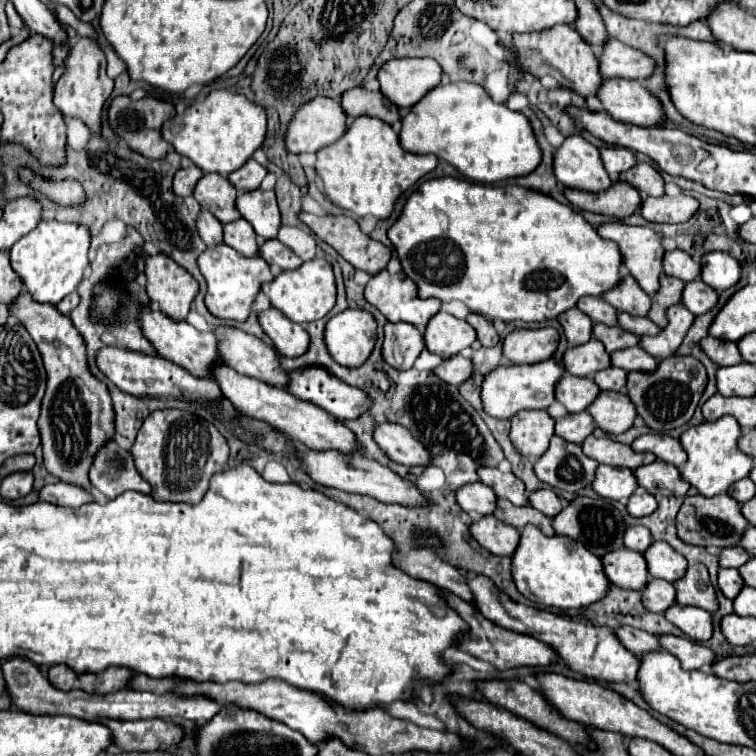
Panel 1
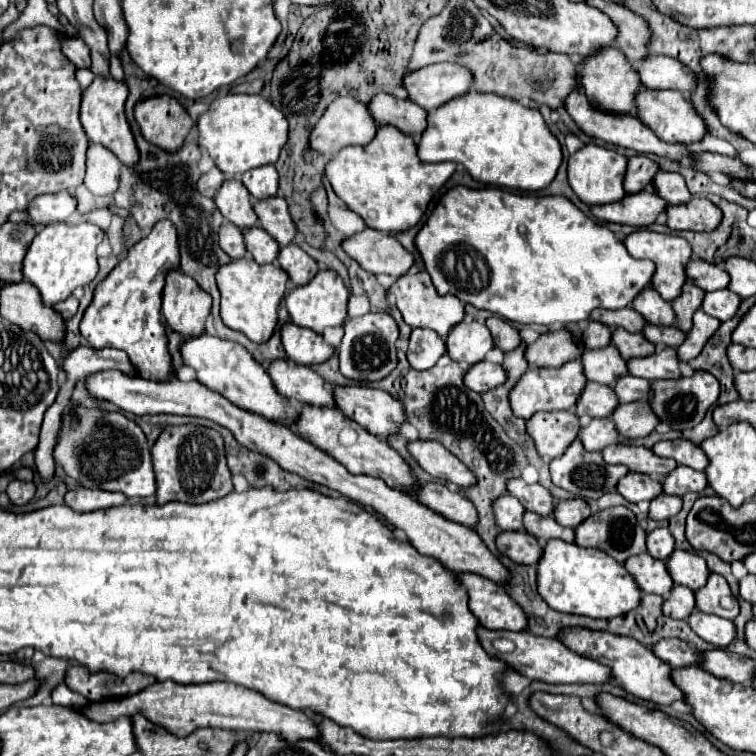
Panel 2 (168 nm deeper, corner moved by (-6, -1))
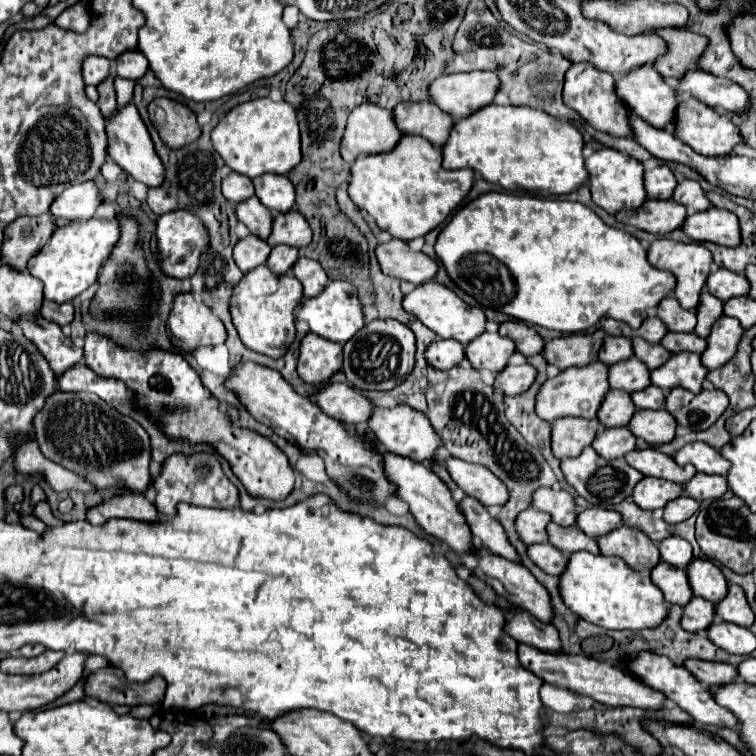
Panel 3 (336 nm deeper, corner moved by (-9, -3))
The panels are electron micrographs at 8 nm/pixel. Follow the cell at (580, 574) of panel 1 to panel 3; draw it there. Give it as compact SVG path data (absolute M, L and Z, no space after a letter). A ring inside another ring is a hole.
M584 550L572 552L564 572L560 574L558 588L562 602L574 614L608 630L656 628L668 612L660 588L656 588L648 576L634 572L616 556L590 554Z

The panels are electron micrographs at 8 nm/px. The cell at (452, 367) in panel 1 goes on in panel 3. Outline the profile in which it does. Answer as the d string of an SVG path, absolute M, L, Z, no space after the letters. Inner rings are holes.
M528 362L521 365L507 364L500 374L496 374L494 388L498 388L506 396L526 392L536 378L536 370Z

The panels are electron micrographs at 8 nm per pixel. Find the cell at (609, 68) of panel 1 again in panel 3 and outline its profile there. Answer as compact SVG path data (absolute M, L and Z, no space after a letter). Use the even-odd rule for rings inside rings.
M688 70L676 84L678 96L692 96L710 108L718 108L724 112L740 112L748 108L748 94L742 86L728 78L718 78L710 72Z

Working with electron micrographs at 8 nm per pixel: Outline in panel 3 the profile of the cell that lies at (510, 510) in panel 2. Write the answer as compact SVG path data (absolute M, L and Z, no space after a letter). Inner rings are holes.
M526 508L516 516L516 532L520 532L520 540L524 544L544 542L546 540L546 524L550 522L550 516L546 512Z

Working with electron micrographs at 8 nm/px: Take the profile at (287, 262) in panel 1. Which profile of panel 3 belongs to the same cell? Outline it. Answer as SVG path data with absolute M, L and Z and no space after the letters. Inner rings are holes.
M300 256L296 260L296 264L292 266L292 274L302 282L302 286L304 286L304 298L312 298L312 296L320 294L320 290L328 282L328 276L320 268L320 264L316 264L316 260L306 258L306 256Z

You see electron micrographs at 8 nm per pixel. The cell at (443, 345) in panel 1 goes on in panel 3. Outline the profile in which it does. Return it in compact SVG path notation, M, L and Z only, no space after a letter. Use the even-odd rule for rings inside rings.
M482 332L480 336L476 336L476 340L472 340L472 344L466 346L466 360L476 370L484 368L492 374L500 372L506 366L510 354L514 354L514 342L490 332Z

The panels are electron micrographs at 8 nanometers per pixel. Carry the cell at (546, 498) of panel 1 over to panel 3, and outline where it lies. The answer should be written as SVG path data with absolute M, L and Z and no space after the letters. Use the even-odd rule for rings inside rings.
M592 506L584 512L580 512L576 518L576 526L592 538L598 538L598 536L614 530L618 524L622 524L620 514L614 510L600 508L600 506Z

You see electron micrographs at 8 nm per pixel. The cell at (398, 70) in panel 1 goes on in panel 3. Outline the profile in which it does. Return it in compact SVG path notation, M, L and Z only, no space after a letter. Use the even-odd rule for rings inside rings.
M472 70L438 76L428 86L428 94L442 112L448 112L454 120L460 120L490 104L498 86L500 82L494 72Z

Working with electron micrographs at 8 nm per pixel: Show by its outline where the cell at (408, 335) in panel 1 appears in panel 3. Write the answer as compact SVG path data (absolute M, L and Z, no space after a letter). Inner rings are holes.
M434 340L424 352L428 364L436 370L450 370L464 358L464 346L456 340Z

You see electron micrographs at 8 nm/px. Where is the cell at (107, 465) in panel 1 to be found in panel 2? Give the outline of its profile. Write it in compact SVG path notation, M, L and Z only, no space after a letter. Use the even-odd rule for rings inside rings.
M71 404L65 408L53 458L67 476L85 488L123 492L127 498L155 494L155 472L149 442L137 422L129 420L121 412L87 408L85 404Z

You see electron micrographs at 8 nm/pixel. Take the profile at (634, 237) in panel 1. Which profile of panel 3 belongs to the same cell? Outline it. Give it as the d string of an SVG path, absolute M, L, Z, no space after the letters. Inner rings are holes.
M660 238L660 240L654 240L650 244L648 262L652 266L656 266L658 270L668 270L668 272L672 272L676 276L674 296L680 302L682 308L694 310L698 306L700 290L704 288L704 282L706 282L706 278L710 274L710 268L712 268L712 254L702 244L696 244L696 242L684 244L684 242L674 242L670 238Z

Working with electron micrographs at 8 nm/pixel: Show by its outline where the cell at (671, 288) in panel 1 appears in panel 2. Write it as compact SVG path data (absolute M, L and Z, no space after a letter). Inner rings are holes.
M687 282L683 286L681 298L673 300L673 310L677 314L677 328L683 332L689 332L693 328L693 314L701 308L705 298L705 292L697 288L693 282Z

